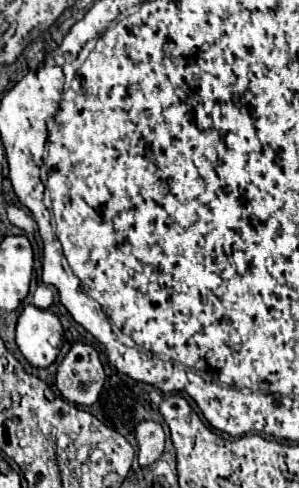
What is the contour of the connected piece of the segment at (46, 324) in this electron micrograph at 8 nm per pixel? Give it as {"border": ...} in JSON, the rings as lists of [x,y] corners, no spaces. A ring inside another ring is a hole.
{"border":[[[26,304],[18,316],[16,344],[30,364],[40,368],[50,366],[62,344],[62,324],[58,316],[50,308]],[[54,336],[58,336],[58,346],[52,344]]]}

